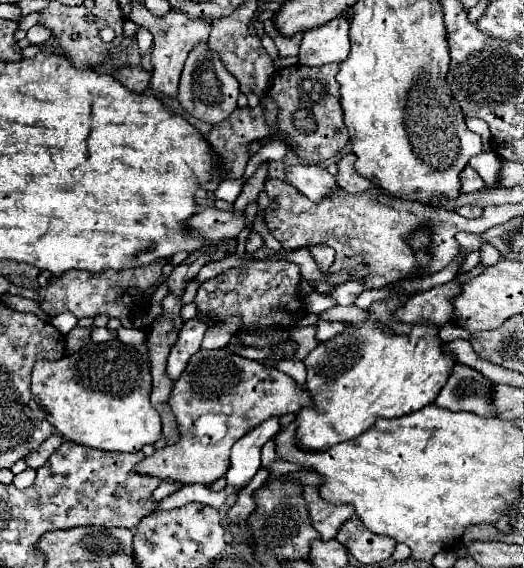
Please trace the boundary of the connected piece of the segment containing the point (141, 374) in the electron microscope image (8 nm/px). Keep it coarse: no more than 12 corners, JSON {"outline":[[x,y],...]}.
{"outline":[[120,340],[36,362],[64,440],[138,452],[162,438],[144,354]]}

